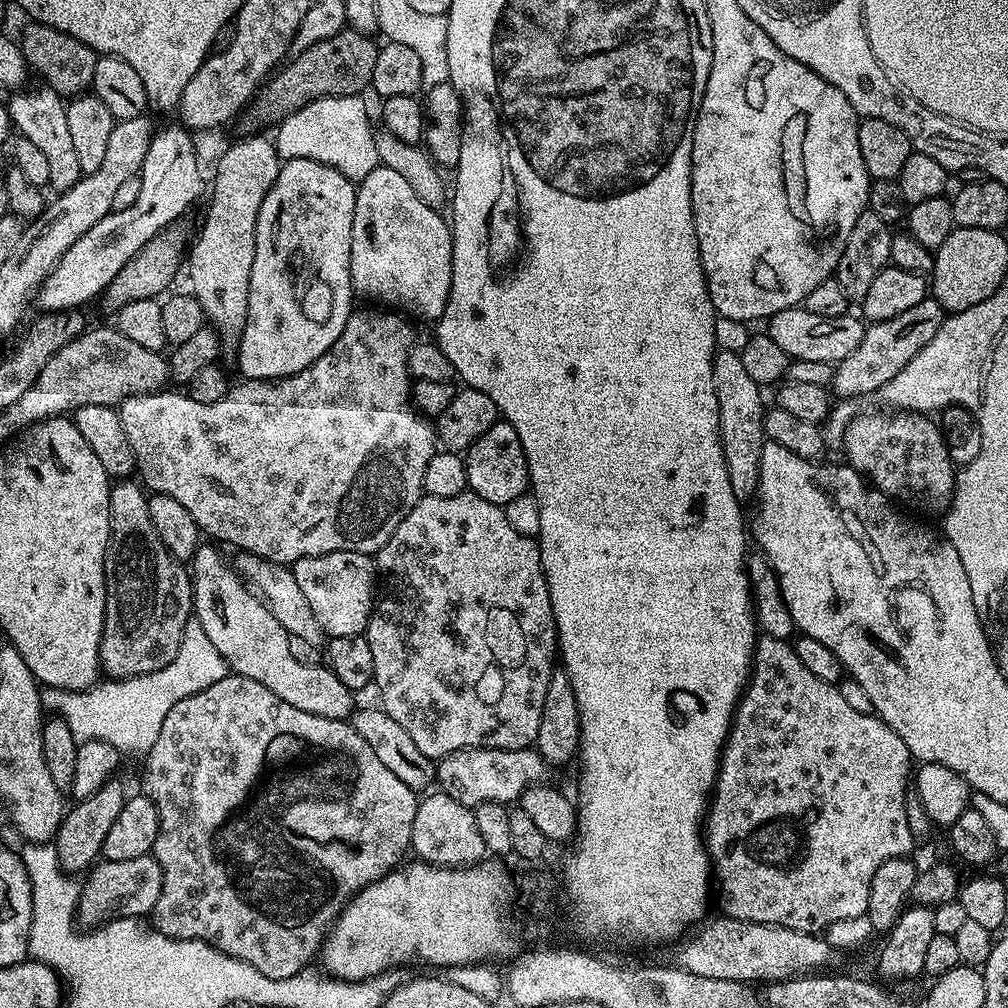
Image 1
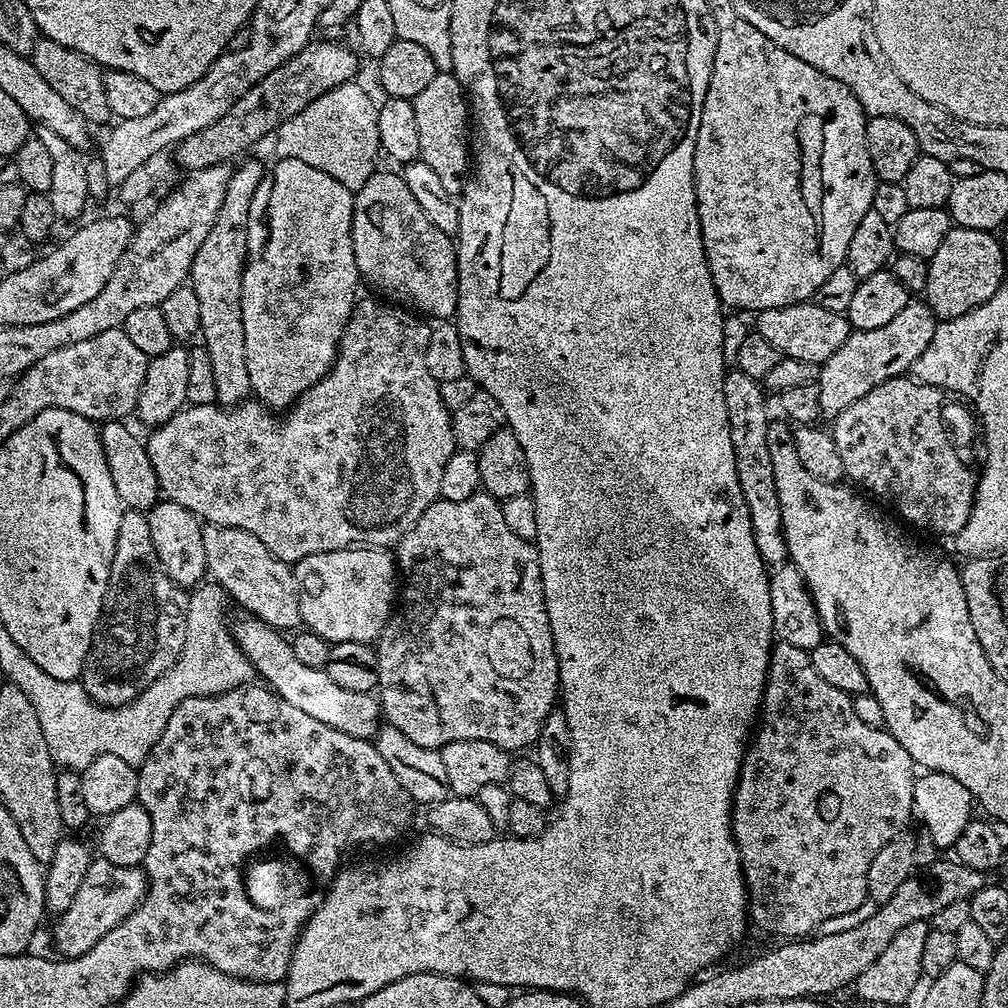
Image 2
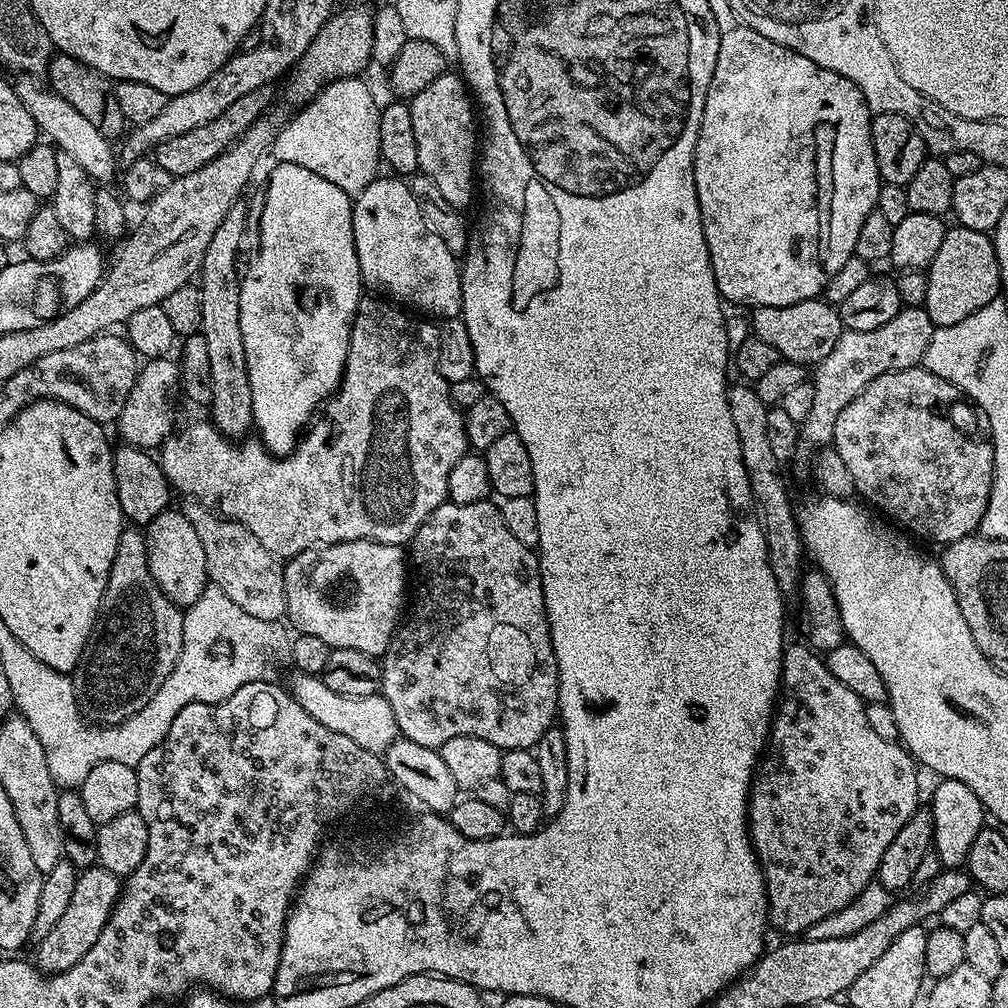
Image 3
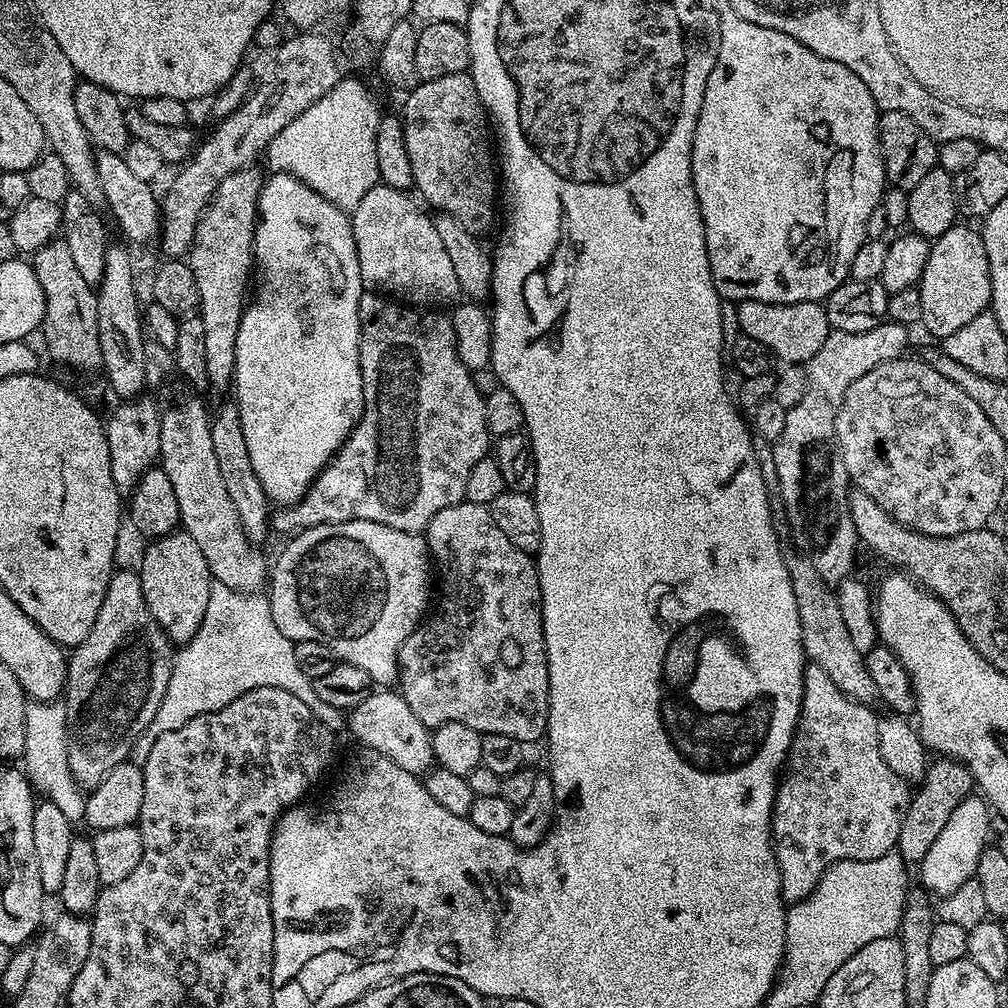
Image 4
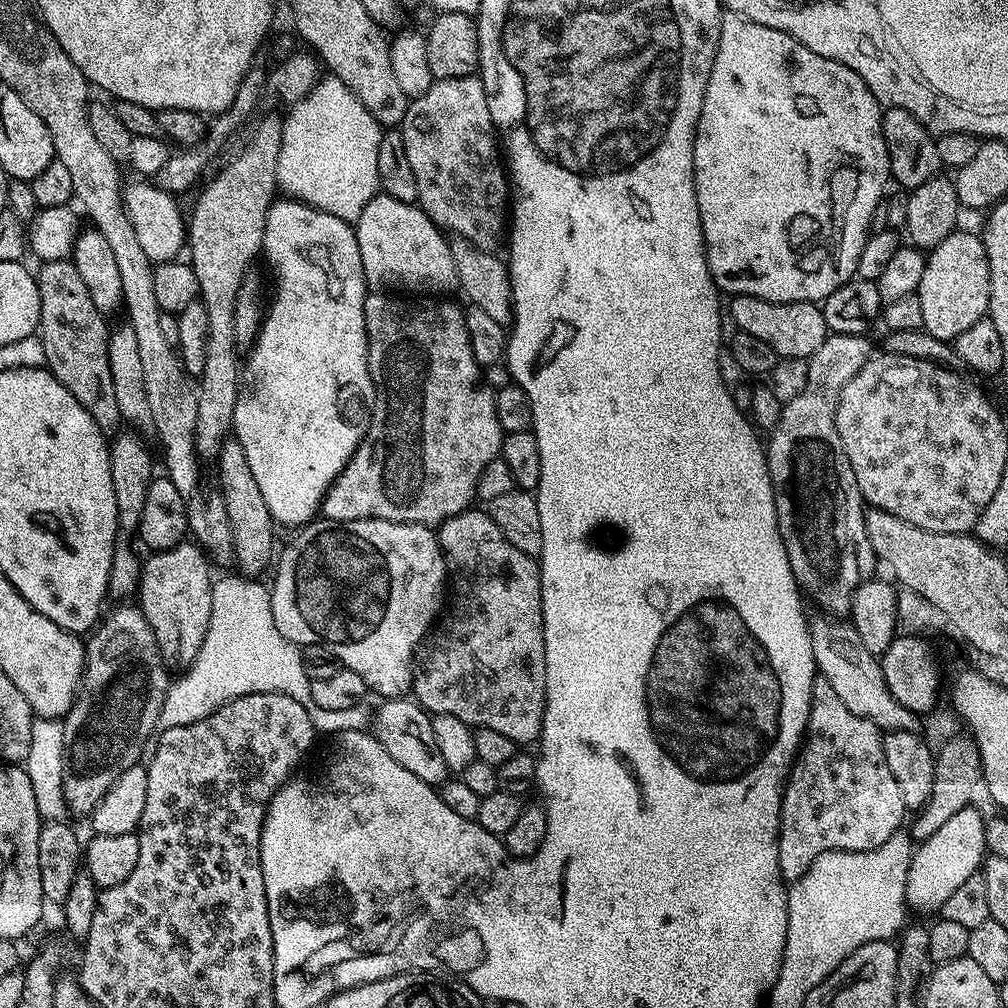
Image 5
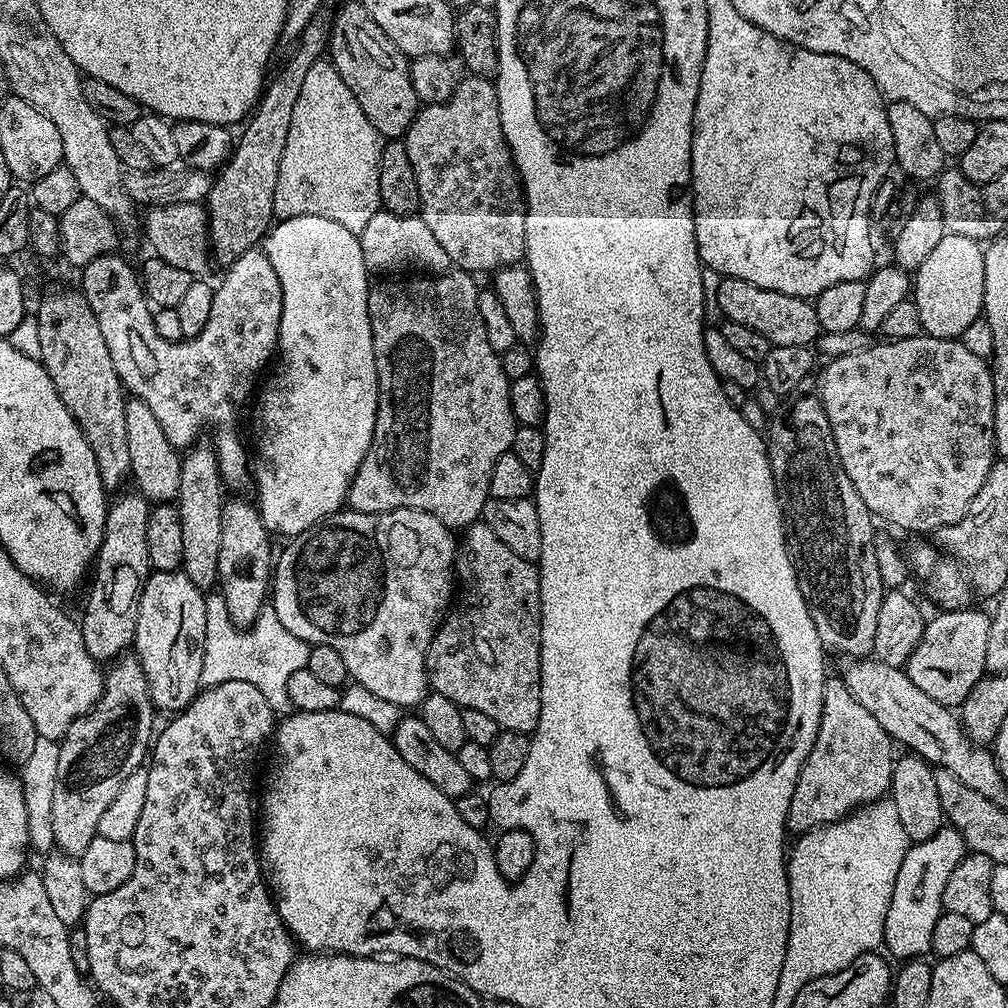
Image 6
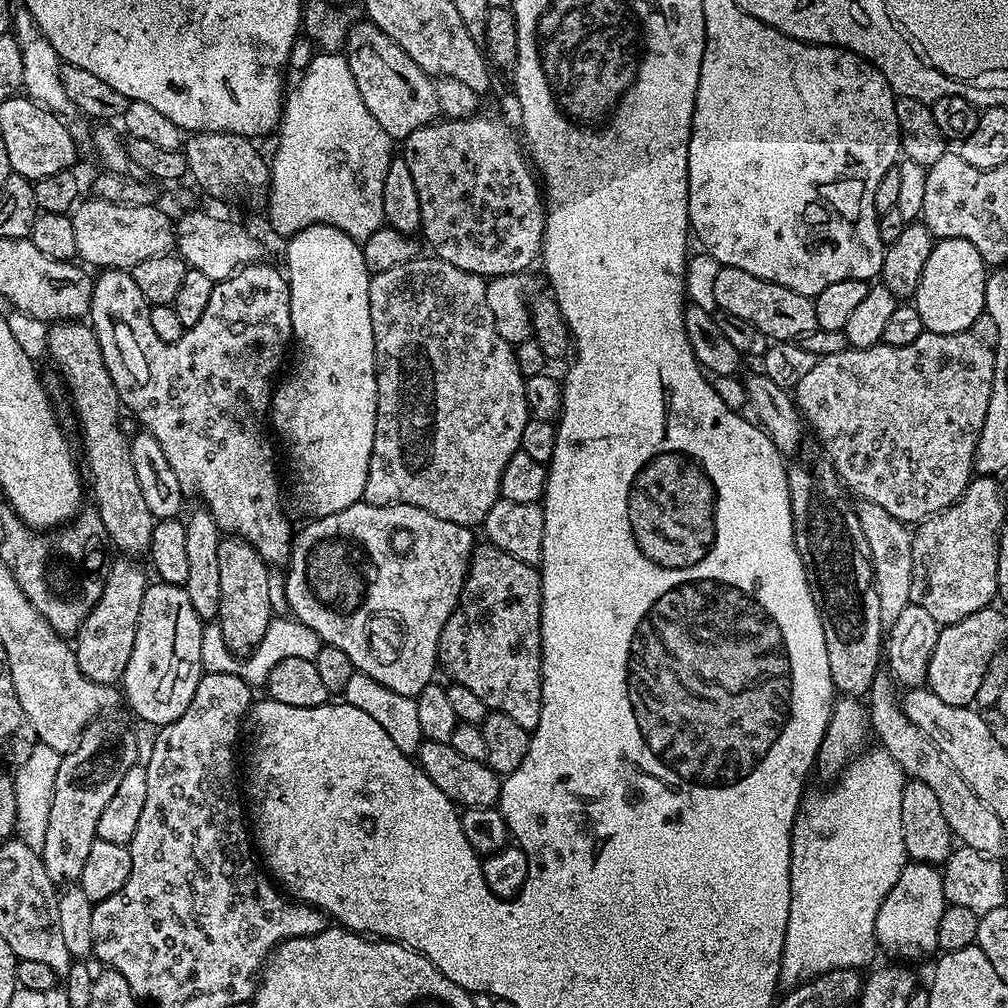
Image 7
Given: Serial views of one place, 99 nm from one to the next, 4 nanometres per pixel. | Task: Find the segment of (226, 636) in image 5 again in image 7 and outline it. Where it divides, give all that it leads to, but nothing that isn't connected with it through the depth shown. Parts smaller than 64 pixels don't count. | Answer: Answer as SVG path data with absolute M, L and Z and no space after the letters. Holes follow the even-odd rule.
M277 615L273 618L270 626L266 626L266 634L262 638L262 642L243 659L238 658L236 653L230 651L226 646L219 623L205 623L202 634L201 669L214 674L239 674L250 685L264 686L267 685L274 666L278 666L278 662L283 662L285 658L315 660L318 650L322 647L322 641L318 638L318 634L314 634L314 630L310 630L310 626L306 626L301 620L284 616Z

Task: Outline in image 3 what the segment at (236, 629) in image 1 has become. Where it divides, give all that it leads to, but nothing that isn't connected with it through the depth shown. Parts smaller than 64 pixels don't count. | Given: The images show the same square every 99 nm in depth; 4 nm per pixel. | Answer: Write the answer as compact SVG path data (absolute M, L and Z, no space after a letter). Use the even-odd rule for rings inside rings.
M301 675L299 679L296 688L294 687L294 695L296 701L302 706L302 710L306 710L306 714L310 714L310 718L318 718L318 722L322 722L322 726L330 726L330 730L338 730L338 734L346 734L346 738L358 742L358 746L362 746L362 750L383 754L396 743L401 735L396 711L393 710L383 694L350 698L334 694L320 681L319 676Z

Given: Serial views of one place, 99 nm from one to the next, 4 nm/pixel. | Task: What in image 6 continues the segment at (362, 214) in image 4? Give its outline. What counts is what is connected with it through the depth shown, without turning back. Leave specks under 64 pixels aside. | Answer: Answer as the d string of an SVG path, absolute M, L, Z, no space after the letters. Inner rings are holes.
M378 211L370 222L366 222L366 230L359 232L362 258L366 262L369 273L380 275L380 278L392 278L397 274L439 274L447 272L450 261L446 250L434 238L430 226L419 214L399 216L393 212Z

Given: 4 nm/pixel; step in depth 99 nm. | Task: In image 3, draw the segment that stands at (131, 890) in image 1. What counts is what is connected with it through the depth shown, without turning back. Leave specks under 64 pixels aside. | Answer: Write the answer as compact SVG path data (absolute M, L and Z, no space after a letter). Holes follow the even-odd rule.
M99 866L85 869L76 879L70 906L66 906L62 918L58 918L54 925L54 930L50 930L50 934L46 934L46 938L42 938L42 942L35 949L35 963L39 971L44 974L57 974L70 970L70 966L79 962L86 950L90 950L90 946L98 942L98 934L102 934L108 924L108 915L112 913L121 891L121 877L110 874L110 870Z

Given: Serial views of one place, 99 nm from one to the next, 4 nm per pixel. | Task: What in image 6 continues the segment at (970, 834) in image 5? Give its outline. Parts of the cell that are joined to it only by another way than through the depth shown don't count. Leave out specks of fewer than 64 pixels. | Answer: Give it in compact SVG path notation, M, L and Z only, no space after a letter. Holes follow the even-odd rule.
M943 826L933 837L920 843L913 843L902 862L902 870L898 870L898 878L894 882L894 894L890 898L890 910L886 912L883 947L888 948L887 955L901 956L901 961L907 962L913 958L924 958L931 953L934 922L938 922L944 907L942 890L946 890L946 882L950 882L950 874L954 874L954 866L962 862L966 855L966 845L962 834L957 828Z

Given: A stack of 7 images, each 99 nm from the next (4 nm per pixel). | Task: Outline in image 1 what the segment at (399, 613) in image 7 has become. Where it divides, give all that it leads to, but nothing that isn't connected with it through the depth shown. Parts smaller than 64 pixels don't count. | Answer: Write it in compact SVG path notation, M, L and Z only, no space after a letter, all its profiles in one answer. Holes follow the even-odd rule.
M331 552L307 556L291 565L298 586L318 618L318 626L329 637L359 636L368 627L378 599L378 573L375 559L367 552Z

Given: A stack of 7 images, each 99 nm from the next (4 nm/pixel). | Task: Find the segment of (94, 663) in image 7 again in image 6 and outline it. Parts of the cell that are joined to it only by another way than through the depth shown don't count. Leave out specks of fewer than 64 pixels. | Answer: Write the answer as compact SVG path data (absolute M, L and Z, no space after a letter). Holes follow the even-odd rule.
M138 490L131 491L121 491L116 494L121 496L111 497L106 514L104 537L99 550L96 551L94 561L94 575L91 577L92 593L84 604L84 620L79 621L86 650L90 650L90 654L97 662L115 661L127 649L124 647L127 644L129 647L135 641L140 595L150 575L146 546L150 502Z

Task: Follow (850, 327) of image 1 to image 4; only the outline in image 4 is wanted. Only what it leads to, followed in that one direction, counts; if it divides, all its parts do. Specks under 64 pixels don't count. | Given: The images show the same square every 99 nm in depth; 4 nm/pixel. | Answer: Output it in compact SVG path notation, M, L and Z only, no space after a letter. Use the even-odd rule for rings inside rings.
M742 300L735 305L736 324L743 335L755 338L762 342L766 350L772 352L777 361L785 365L807 365L808 361L822 350L822 342L826 342L830 325L828 310L823 303L811 300L810 302L794 302L793 304L771 304L757 300Z

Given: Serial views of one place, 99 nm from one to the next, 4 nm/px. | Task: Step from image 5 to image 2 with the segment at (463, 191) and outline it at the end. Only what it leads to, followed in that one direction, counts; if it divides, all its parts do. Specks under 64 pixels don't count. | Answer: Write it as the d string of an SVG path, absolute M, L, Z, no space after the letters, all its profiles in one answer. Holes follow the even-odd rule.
M437 71L434 78L430 78L430 83L426 85L426 90L422 90L422 94L412 97L412 105L414 106L415 121L418 122L418 146L420 147L419 159L426 162L426 166L430 166L430 170L434 170L434 174L438 174L438 179L442 181L442 186L446 186L446 190L450 193L456 194L463 189L466 177L470 172L470 148L468 152L468 124L470 128L470 101L464 91L463 86L458 82L458 78L453 76L451 71L442 72Z

